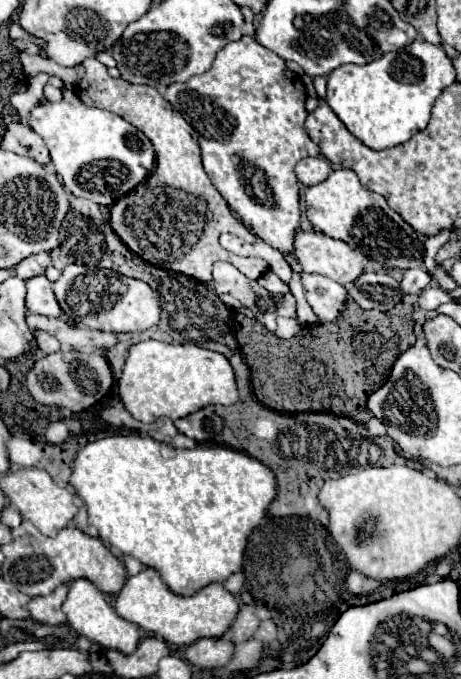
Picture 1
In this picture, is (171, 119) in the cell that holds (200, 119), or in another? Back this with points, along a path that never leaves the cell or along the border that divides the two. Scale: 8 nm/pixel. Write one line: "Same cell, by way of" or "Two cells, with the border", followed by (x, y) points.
Two cells, with the border (163, 93), (163, 97), (198, 132), (204, 170), (210, 177), (212, 184), (223, 196)

